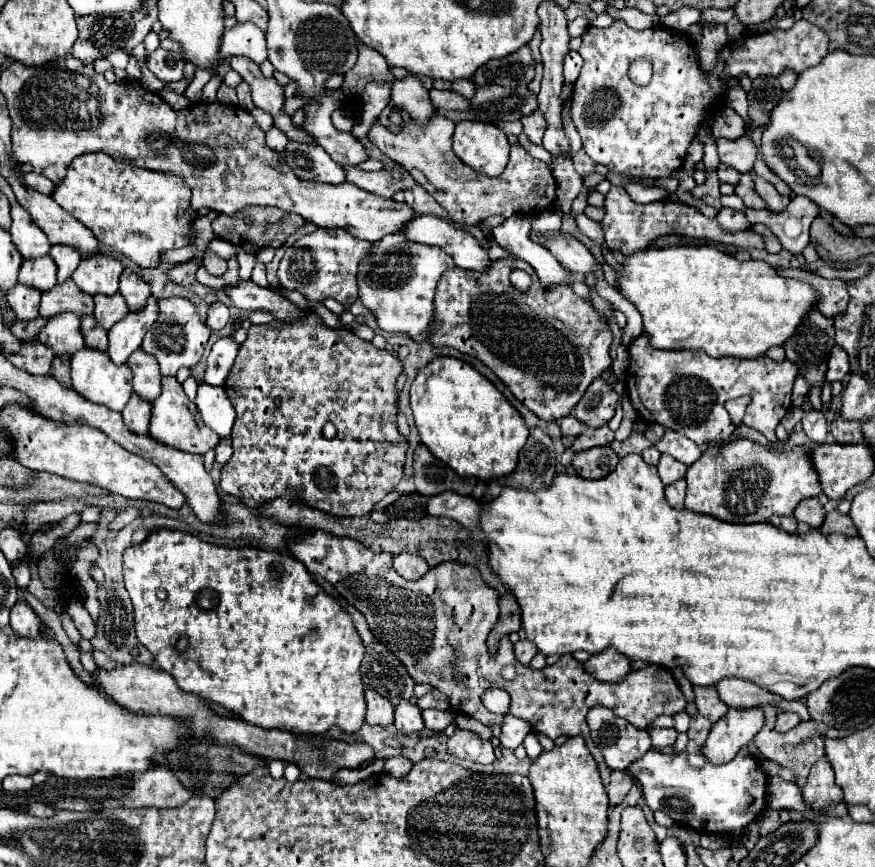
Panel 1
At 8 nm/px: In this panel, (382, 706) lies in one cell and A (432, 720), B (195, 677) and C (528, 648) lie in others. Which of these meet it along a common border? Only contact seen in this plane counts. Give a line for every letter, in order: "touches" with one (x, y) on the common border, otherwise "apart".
A: apart
B: touches (366, 704)
C: apart

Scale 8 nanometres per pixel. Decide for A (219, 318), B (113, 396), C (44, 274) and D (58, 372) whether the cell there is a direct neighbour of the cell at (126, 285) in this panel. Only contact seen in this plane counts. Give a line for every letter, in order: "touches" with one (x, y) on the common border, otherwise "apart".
A: apart
B: apart
C: apart
D: apart

